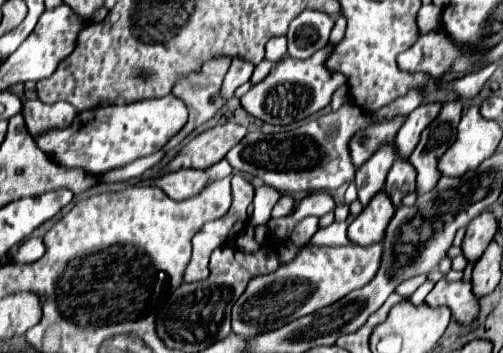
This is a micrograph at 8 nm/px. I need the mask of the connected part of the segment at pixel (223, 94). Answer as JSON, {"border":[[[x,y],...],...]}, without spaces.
{"border":[[[240,58],[232,60],[230,70],[226,72],[226,78],[224,78],[224,82],[222,82],[222,88],[220,88],[220,94],[218,94],[218,96],[228,102],[228,100],[234,96],[234,90],[236,90],[238,86],[242,86],[244,82],[250,80],[252,70],[254,70],[254,66],[252,66],[250,62],[244,62],[244,60],[240,60]]]}

